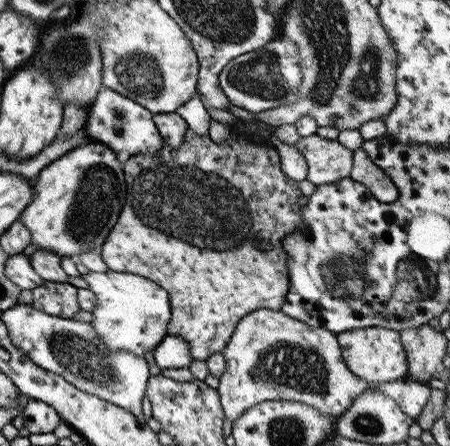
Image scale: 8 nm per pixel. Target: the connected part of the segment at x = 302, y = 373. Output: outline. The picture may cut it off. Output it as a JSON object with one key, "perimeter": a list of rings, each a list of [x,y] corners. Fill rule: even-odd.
{"perimeter":[[[254,310],[252,314],[244,316],[240,322],[236,325],[231,339],[228,341],[228,344],[223,348],[222,353],[225,358],[226,370],[224,374],[220,376],[219,387],[217,388],[220,399],[220,404],[222,405],[226,420],[230,422],[235,422],[237,418],[240,418],[249,408],[258,404],[259,402],[264,401],[282,401],[288,400],[292,402],[301,402],[302,404],[307,404],[316,410],[319,410],[320,414],[329,414],[329,416],[338,417],[341,415],[347,406],[350,406],[350,403],[358,396],[359,394],[364,393],[369,386],[377,386],[376,383],[371,384],[367,380],[356,376],[343,361],[340,345],[337,341],[337,334],[331,333],[330,330],[325,328],[315,329],[313,326],[307,325],[305,322],[299,321],[298,319],[292,318],[287,314],[284,314],[281,310]]]}

